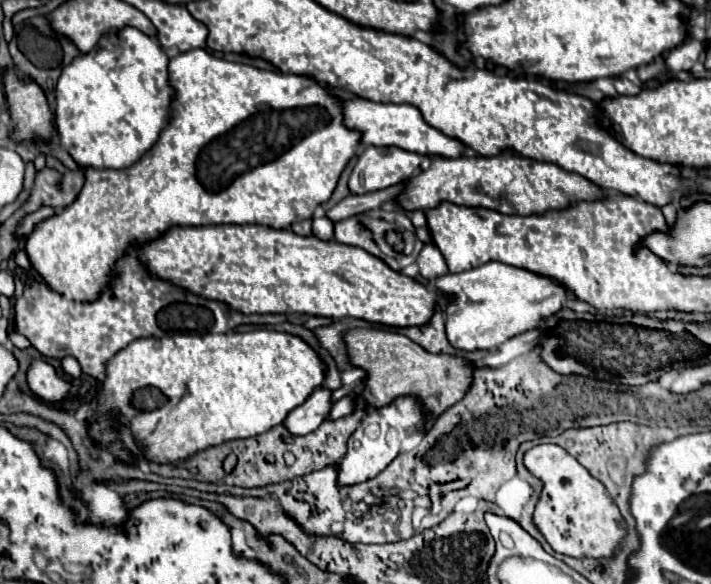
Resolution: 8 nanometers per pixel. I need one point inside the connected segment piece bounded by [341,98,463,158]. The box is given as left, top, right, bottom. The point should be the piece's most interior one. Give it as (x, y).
(401, 125)

